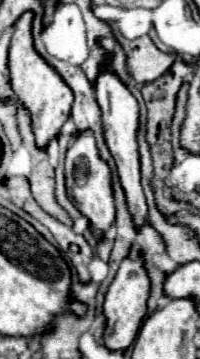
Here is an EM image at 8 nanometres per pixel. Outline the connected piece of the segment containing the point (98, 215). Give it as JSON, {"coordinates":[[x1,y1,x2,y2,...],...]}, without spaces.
{"coordinates":[[92,130,78,132,66,150,66,188,68,196,76,204,76,208,90,220,96,232,102,236,110,224,114,222,114,190,112,190,112,170,100,158,100,150,94,140]]}

